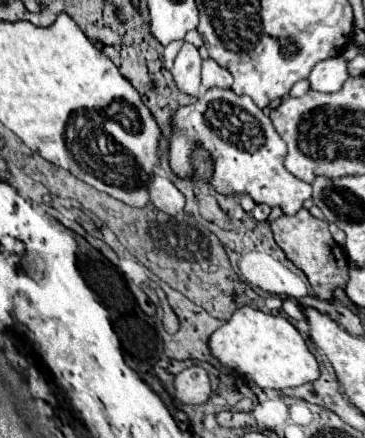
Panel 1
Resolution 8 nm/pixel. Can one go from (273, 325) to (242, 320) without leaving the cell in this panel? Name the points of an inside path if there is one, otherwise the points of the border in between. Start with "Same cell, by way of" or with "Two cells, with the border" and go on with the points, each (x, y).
Same cell, by way of (257, 329)

